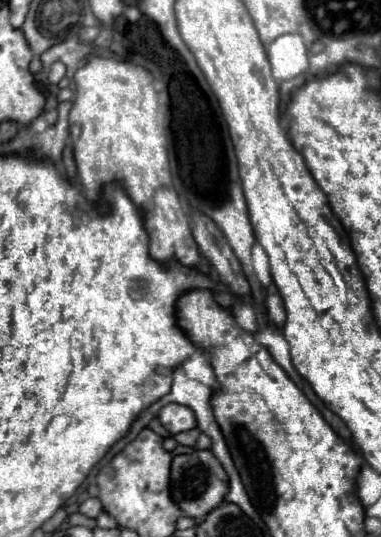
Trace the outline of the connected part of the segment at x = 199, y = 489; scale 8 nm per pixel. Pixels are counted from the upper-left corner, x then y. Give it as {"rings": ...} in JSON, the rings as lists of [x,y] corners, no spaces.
{"rings":[[[195,450],[191,454],[179,454],[173,456],[171,464],[171,498],[177,504],[177,508],[195,520],[201,520],[207,512],[217,508],[217,504],[223,502],[227,490],[229,490],[229,478],[225,476],[225,470],[221,464],[217,464],[217,458],[209,450]]]}

